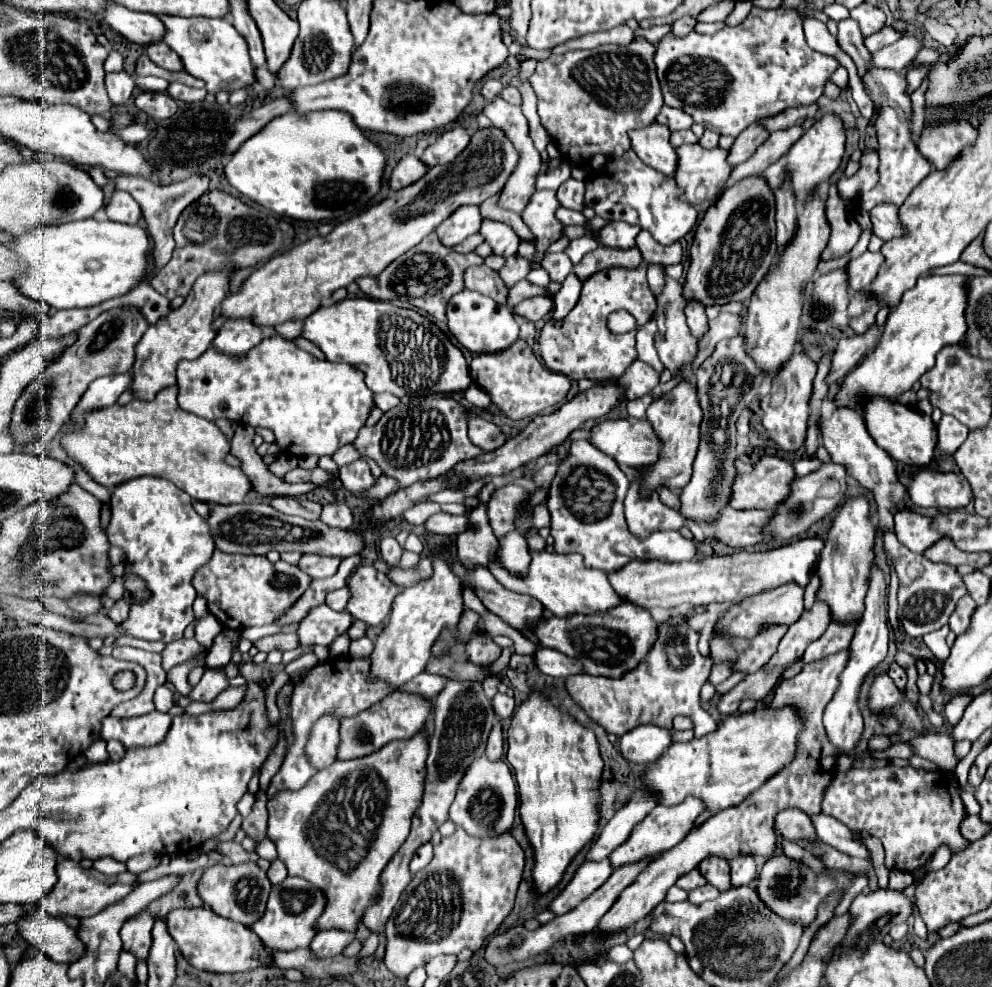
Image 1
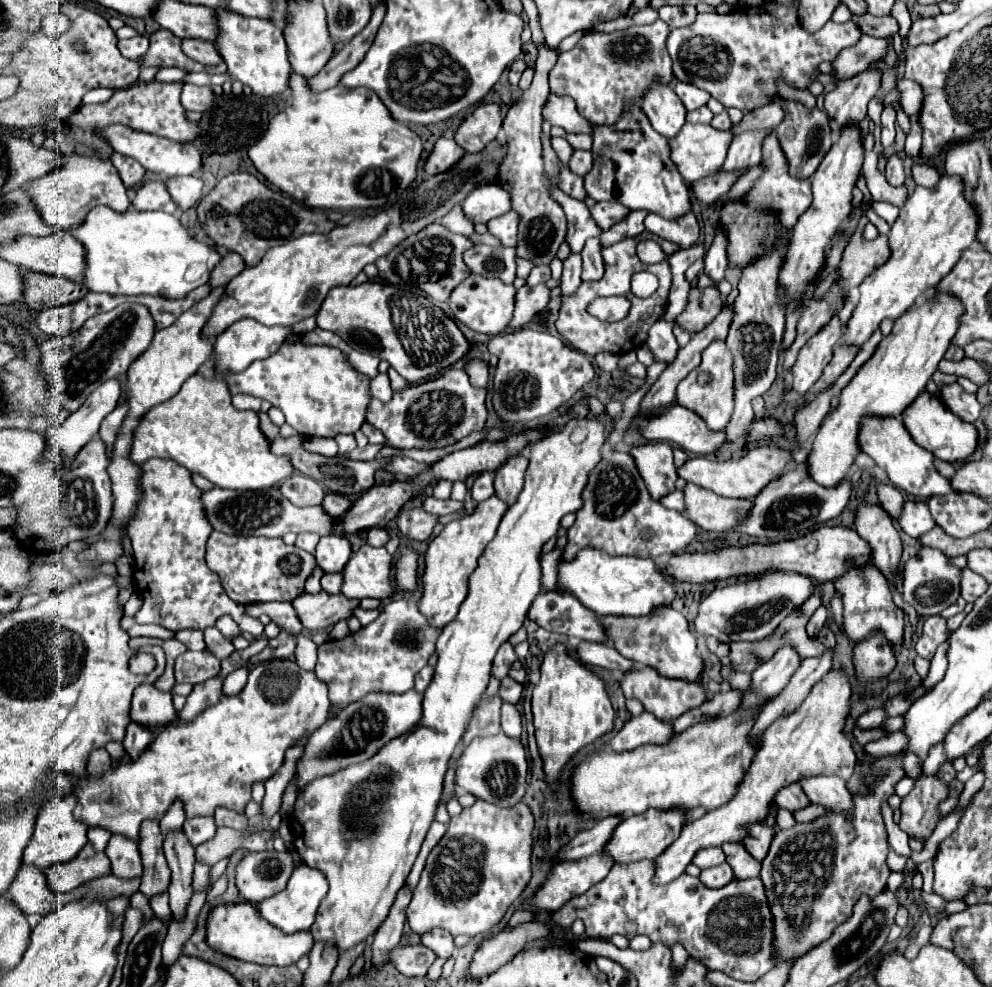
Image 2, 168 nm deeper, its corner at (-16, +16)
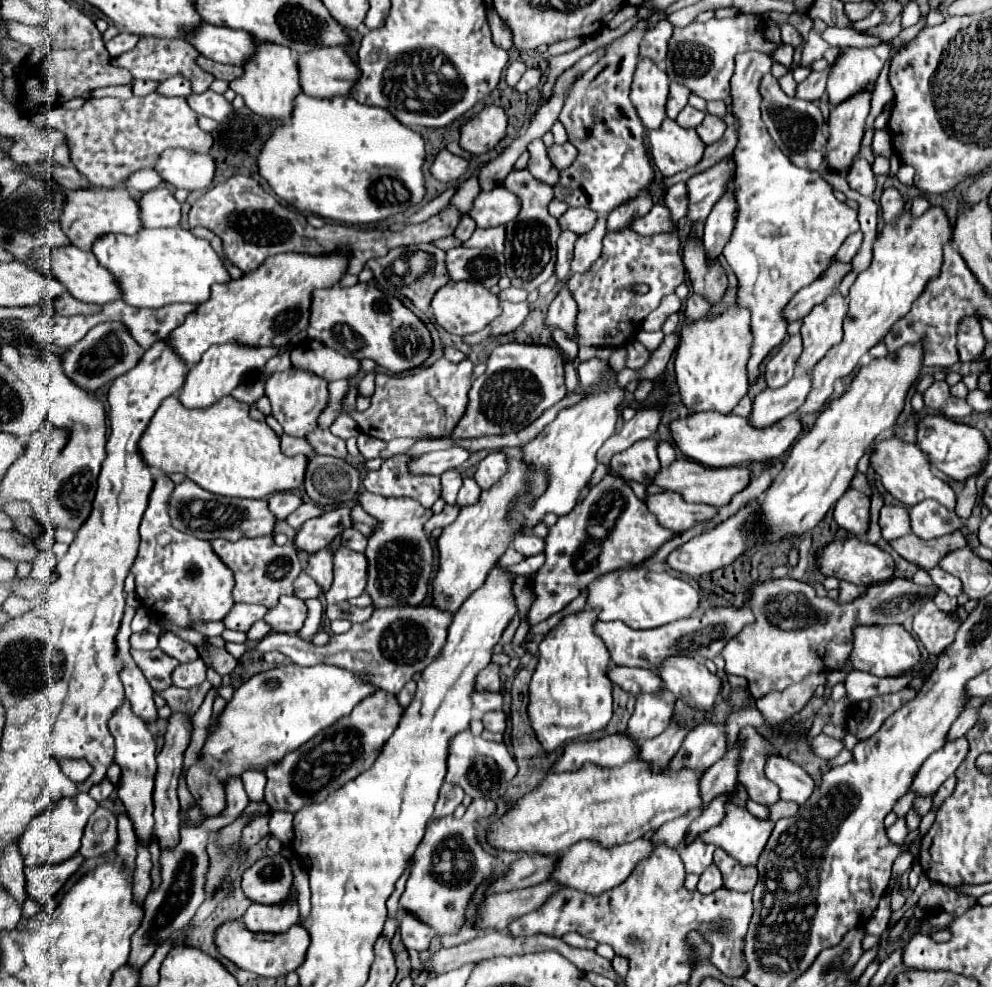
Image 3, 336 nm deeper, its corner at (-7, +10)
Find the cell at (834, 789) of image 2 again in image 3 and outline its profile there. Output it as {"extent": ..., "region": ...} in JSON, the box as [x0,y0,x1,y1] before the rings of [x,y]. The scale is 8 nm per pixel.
{"extent":[765,756,815,804],"region":[[[769,756],[765,774],[771,782],[775,782],[781,788],[783,800],[793,800],[797,804],[807,802],[807,798],[815,790],[815,780],[795,762],[781,756]]]}

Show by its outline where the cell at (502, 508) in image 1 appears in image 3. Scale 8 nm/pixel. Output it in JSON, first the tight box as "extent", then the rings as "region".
{"extent":[475,452,507,490],"region":[[[491,452],[485,456],[475,472],[475,482],[487,490],[491,488],[503,474],[507,472],[507,454],[505,452]]]}

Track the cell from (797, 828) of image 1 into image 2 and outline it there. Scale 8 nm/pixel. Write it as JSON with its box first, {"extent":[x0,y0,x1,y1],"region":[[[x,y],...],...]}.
{"extent":[776,784,810,812],"region":[[[788,784],[788,786],[780,788],[780,792],[776,792],[776,806],[786,808],[790,812],[800,810],[800,808],[806,808],[808,804],[810,804],[810,800],[802,792],[800,784]]]}

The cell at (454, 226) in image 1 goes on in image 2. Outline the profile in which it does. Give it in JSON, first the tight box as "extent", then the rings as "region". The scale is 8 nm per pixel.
{"extent":[464,184,512,222],"region":[[[488,184],[484,188],[476,188],[476,192],[472,192],[464,204],[464,214],[472,220],[472,222],[490,222],[496,216],[502,216],[504,212],[512,210],[510,204],[510,196],[506,188],[500,188],[500,184]]]}

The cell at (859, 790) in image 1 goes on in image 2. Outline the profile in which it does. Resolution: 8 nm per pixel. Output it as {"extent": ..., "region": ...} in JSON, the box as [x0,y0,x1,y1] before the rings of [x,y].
{"extent":[900,776,948,838],"region":[[[920,776],[914,790],[902,798],[900,828],[908,836],[928,838],[940,820],[936,806],[946,798],[946,792],[948,786],[936,776]]]}

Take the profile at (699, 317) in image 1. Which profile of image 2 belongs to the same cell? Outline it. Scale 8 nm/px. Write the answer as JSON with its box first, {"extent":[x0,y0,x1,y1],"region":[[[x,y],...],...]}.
{"extent":[704,224,728,282],"region":[[[718,224],[714,242],[704,258],[704,274],[708,274],[714,282],[720,282],[724,278],[724,270],[728,266],[726,248],[728,248],[728,238],[724,236],[724,228],[720,228],[720,224]]]}

